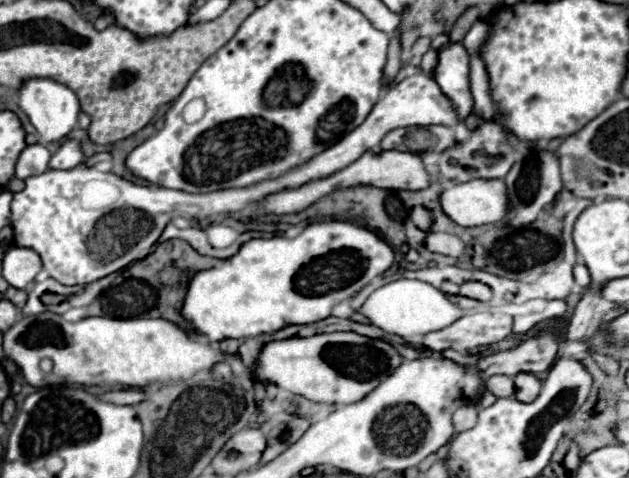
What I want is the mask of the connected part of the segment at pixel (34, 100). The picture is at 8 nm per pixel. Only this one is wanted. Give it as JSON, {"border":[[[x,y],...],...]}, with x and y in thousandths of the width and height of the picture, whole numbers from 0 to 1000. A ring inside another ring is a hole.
{"border":[[[60,161],[38,165],[25,199],[29,199],[32,228],[45,241],[48,257],[64,278],[67,299],[79,299],[79,295],[92,295],[105,287],[114,274],[114,266],[124,257],[127,215],[124,215],[121,195],[86,165],[60,165]]]}

